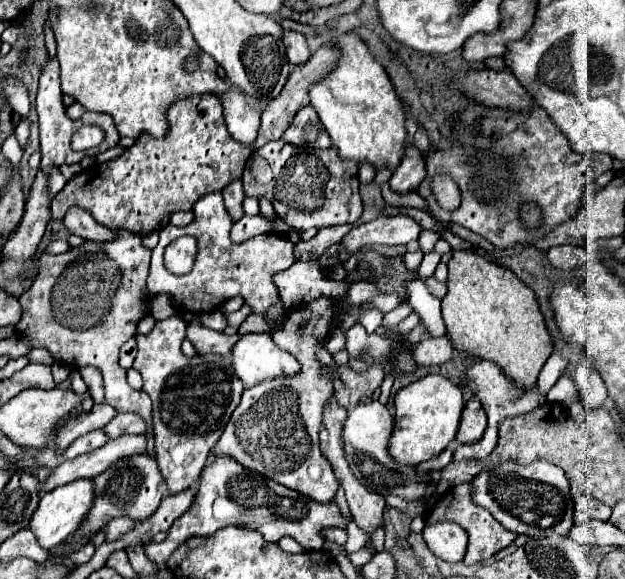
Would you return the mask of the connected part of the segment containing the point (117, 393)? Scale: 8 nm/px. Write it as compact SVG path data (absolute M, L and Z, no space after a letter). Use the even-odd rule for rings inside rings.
M116 229L110 241L84 241L80 247L72 247L64 255L42 255L40 271L32 281L30 289L26 289L18 301L22 305L22 319L16 325L16 333L24 337L32 347L48 349L56 363L68 365L72 369L82 369L86 365L96 367L104 377L104 395L106 403L116 405L120 413L136 411L148 423L146 435L150 437L150 455L154 455L154 433L152 433L152 405L150 397L144 391L136 391L126 381L126 369L118 365L120 347L136 335L136 325L144 317L144 293L146 293L146 277L150 265L150 249L142 245L142 237L128 231Z

